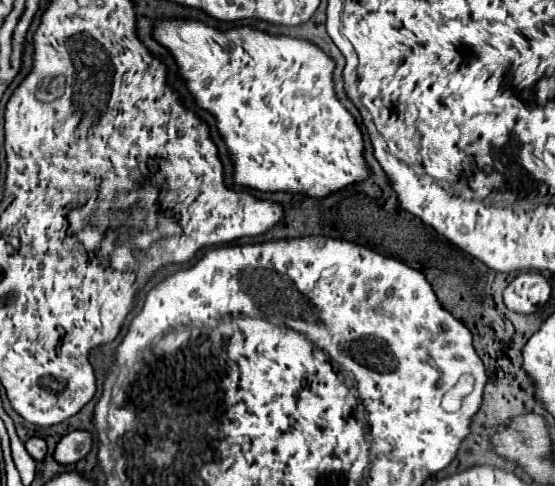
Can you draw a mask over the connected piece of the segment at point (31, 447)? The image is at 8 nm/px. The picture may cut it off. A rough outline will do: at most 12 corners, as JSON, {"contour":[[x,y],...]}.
{"contour":[[30,437],[26,451],[42,461],[46,455],[46,441],[42,437]]}

